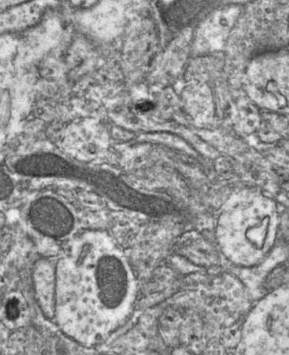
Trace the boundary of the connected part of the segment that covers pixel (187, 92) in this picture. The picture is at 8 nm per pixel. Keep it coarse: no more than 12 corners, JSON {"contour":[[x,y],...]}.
{"contour":[[190,83],[179,97],[195,127],[218,127],[211,85]]}

